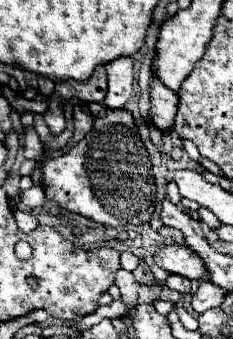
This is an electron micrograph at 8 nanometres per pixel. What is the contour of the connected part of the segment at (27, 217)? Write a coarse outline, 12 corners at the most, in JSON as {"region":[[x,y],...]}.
{"region":[[16,211],[16,223],[22,233],[38,227],[36,217],[26,211]]}

